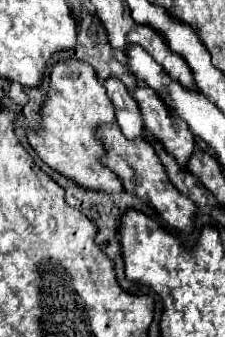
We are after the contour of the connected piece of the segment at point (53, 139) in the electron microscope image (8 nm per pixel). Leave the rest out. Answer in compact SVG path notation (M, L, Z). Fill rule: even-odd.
M59 59L49 71L49 93L41 105L41 129L27 131L29 145L37 155L55 171L77 181L79 185L89 185L89 189L107 189L107 193L123 191L121 179L101 163L103 147L95 139L99 123L113 123L113 105L105 93L105 87L97 79L93 67L79 59Z

